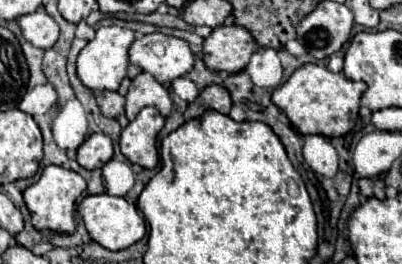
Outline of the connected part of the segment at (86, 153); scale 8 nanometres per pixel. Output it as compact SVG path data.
M91 134L77 150L77 162L87 168L87 170L95 170L95 168L103 168L113 156L113 144L111 138L105 134Z

